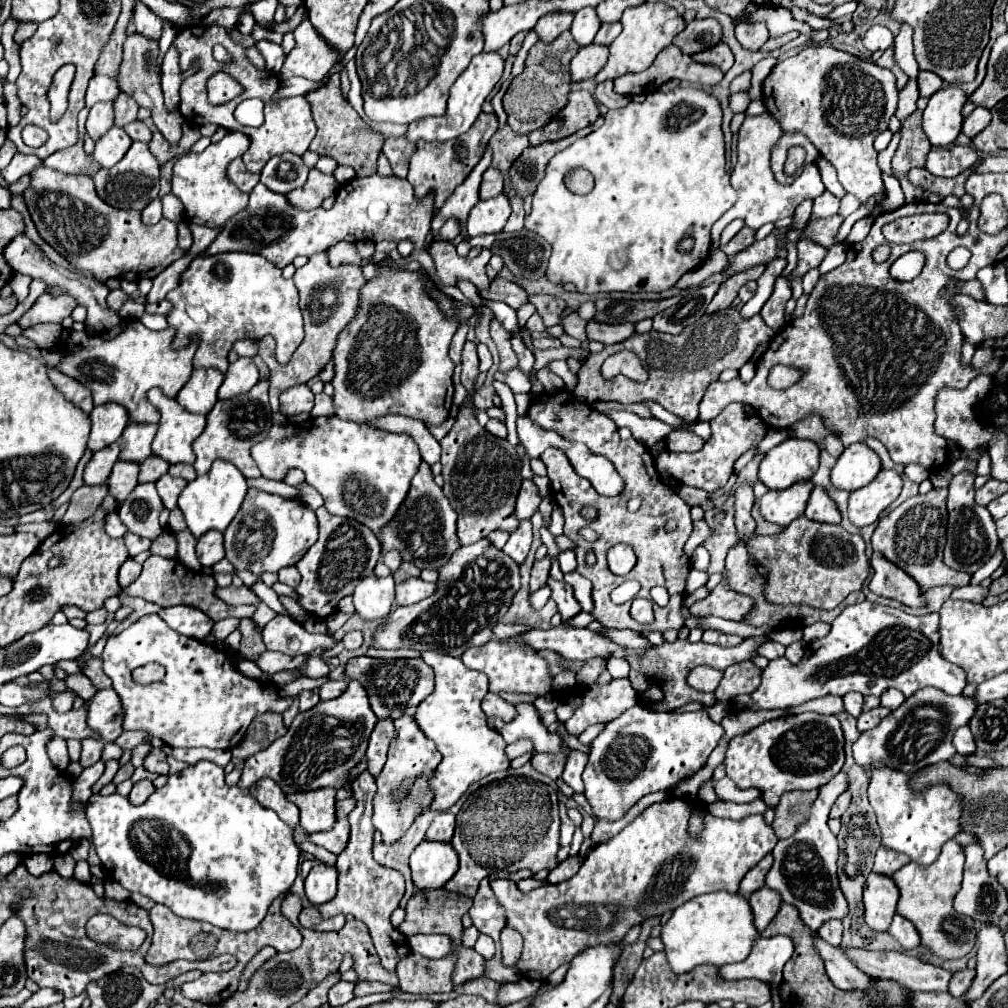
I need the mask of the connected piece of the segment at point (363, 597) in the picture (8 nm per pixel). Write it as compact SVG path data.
M369 575L353 591L353 605L357 613L365 619L385 619L395 601L395 581L393 577Z

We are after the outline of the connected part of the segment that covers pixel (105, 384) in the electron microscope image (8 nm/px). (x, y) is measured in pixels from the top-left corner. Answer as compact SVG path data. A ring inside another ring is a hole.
M129 319L123 323L121 329L107 331L95 337L87 337L85 333L81 333L79 337L73 333L69 341L69 355L57 369L87 385L93 393L95 405L117 401L127 407L131 421L135 423L157 423L161 417L147 399L149 389L159 387L165 395L177 397L193 371L197 337L193 337L187 347L173 349L171 345L175 339L175 331L171 327L163 331L151 331L141 321Z

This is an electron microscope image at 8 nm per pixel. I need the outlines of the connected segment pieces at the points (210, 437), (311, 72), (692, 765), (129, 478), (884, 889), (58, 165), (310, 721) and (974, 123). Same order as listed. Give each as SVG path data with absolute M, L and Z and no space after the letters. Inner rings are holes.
M259 381L245 395L237 395L237 397L227 399L227 401L217 401L217 405L213 407L213 411L207 415L205 431L193 443L193 449L195 449L195 455L197 455L195 471L199 475L207 473L211 469L211 463L215 459L223 459L223 461L233 463L247 479L261 477L261 471L259 471L257 463L253 461L249 449L251 449L253 443L265 439L269 427L273 425L273 421L271 421L273 411L269 407L267 389L269 389L269 383L267 381ZM225 407L233 407L233 409L225 409Z
M305 19L295 29L295 41L297 47L285 57L285 63L281 67L281 81L301 75L305 79L321 81L329 69L339 61L339 53L321 39L321 35L311 27L309 19Z
M635 705L629 711L623 711L591 743L589 763L583 771L585 797L591 803L595 817L597 819L609 819L609 821L621 819L647 793L667 791L677 781L687 779L689 775L697 773L705 765L709 753L717 747L721 737L723 737L723 727L719 723L713 723L711 717L707 715L707 711L653 713L653 711L647 711L641 705Z
M117 461L109 477L109 495L115 497L117 501L125 501L127 495L137 487L137 473L139 463Z
M871 873L863 887L863 903L865 903L865 921L875 931L887 931L897 905L897 885L893 877Z
M79 137L79 141L67 149L61 149L57 153L53 153L51 157L47 157L47 161L43 161L47 167L57 169L61 173L73 173L73 175L89 175L93 177L97 173L97 169L101 169L101 165L85 153L83 149L83 139Z
M351 679L343 695L331 701L321 701L313 709L299 713L283 737L275 739L265 751L251 755L245 761L239 787L249 789L261 777L271 777L283 793L309 791L317 787L341 789L347 785L349 769L365 759L369 735L375 723L377 717L369 707L365 687Z
M977 107L965 121L963 121L963 135L967 137L975 137L977 133L981 133L987 125L991 123L991 111L985 107Z

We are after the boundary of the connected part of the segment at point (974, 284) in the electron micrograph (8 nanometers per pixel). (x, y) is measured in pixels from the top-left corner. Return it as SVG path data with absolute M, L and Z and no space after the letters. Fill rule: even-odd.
M975 279L975 281L969 281L969 283L965 283L965 285L961 283L959 287L963 289L961 293L965 293L965 295L971 295L973 299L981 299L981 301L985 299L985 293L983 293L983 287L981 287L981 283L979 283L977 279Z

